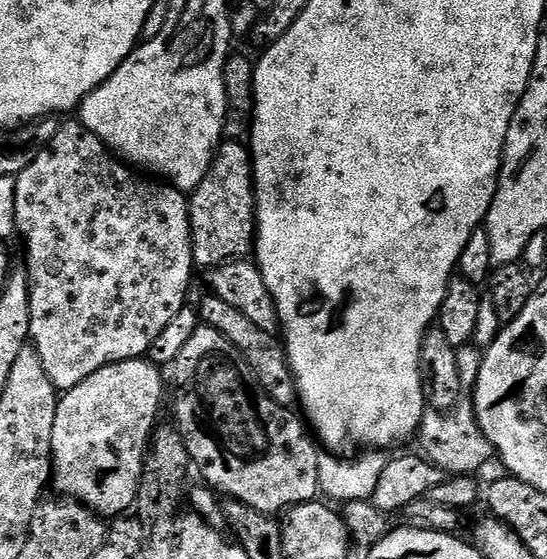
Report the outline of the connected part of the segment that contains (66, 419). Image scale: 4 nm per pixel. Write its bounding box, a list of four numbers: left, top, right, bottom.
[52,358,164,519]

